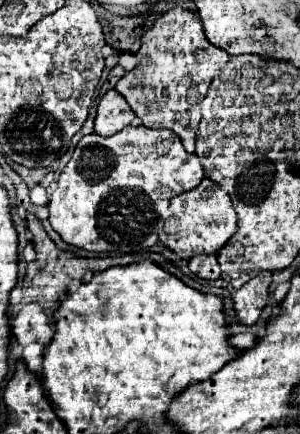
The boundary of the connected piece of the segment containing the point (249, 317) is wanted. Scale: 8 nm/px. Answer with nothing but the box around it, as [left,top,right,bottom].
[231,270,271,326]

